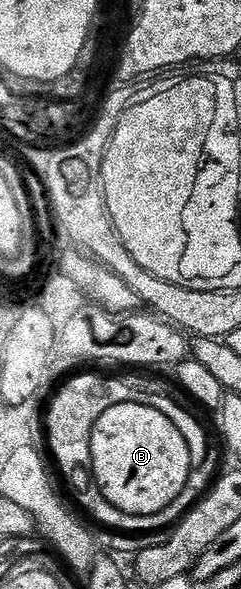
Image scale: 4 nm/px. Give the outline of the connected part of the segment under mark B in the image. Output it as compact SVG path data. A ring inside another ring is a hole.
M125 399L119 405L109 407L93 427L91 436L91 476L99 490L122 513L137 515L144 519L163 513L183 492L191 481L193 462L189 443L185 443L181 431L169 423L167 413L153 411L153 407L144 405L142 400Z

